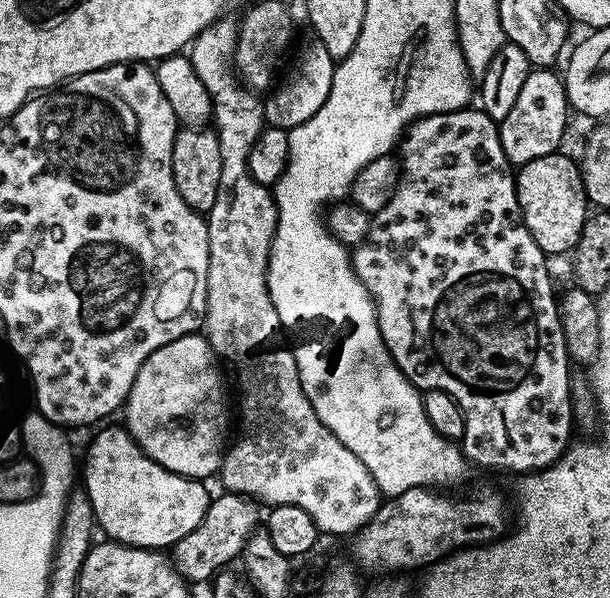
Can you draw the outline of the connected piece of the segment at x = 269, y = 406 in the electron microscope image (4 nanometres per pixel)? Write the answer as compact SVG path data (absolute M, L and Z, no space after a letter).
M219 17L208 24L188 48L188 58L214 102L212 123L218 132L222 158L220 193L216 195L216 205L212 205L206 219L210 256L204 334L219 360L234 370L234 379L238 382L238 411L242 414L242 428L238 431L238 440L235 443L233 440L225 452L220 480L227 492L245 495L270 507L300 505L300 509L316 521L319 532L353 533L362 530L376 513L380 492L364 461L360 461L360 457L356 457L356 453L352 453L352 449L341 443L336 433L316 417L312 401L308 401L304 393L294 352L282 340L284 328L266 283L270 251L278 229L278 202L273 190L265 183L258 183L250 171L250 150L264 130L264 103L236 74L233 62L238 23L226 18Z

